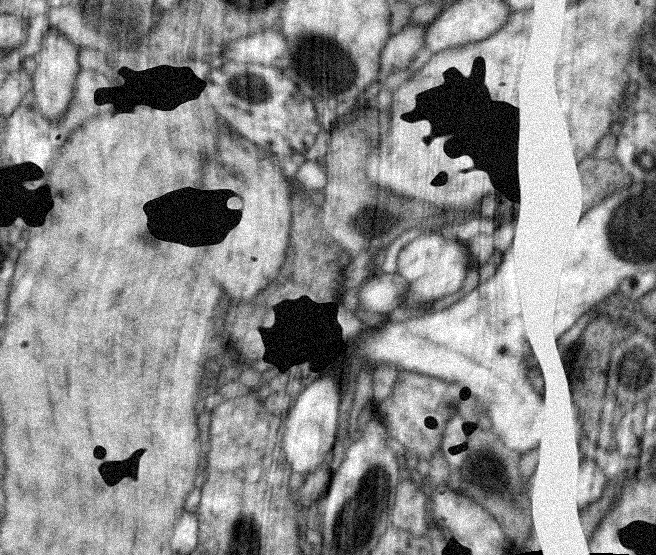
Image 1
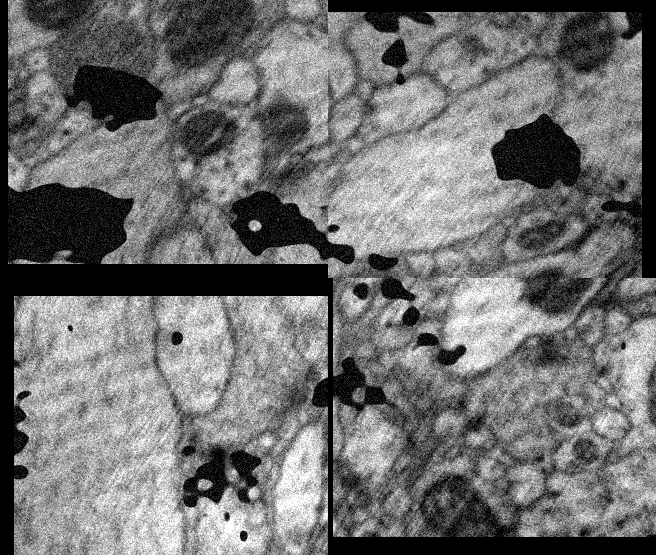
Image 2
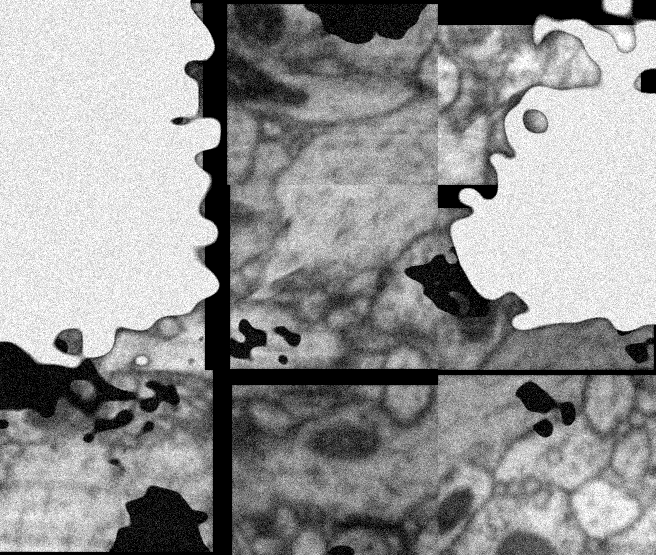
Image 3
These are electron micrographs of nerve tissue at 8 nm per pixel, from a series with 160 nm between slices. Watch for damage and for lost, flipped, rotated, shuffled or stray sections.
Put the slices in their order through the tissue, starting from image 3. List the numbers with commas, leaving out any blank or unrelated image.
3, 1, 2

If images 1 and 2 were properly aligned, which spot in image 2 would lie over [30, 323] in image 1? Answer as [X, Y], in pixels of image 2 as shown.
[33, 401]

